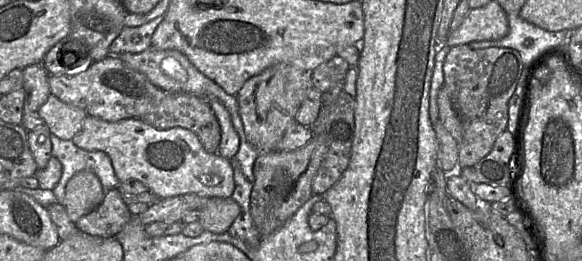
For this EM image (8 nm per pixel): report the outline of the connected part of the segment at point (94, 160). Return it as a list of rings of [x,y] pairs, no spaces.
[[[51,133],[52,157],[57,158],[62,165],[62,174],[59,182],[52,190],[60,203],[60,188],[77,173],[87,170],[92,171],[99,178],[105,191],[119,187],[110,157],[103,151],[87,151],[76,146],[73,141],[64,140]]]

